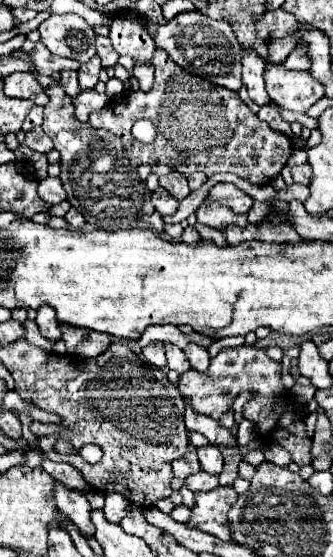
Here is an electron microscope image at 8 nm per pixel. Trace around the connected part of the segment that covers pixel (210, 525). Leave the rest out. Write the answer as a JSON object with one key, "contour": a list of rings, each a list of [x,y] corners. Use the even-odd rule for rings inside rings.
{"contour":[[[219,485],[211,491],[197,491],[195,493],[195,507],[191,507],[191,519],[187,521],[189,527],[211,533],[219,537],[221,541],[233,541],[231,525],[227,519],[227,511],[237,501],[239,493],[233,489],[233,485]]]}

